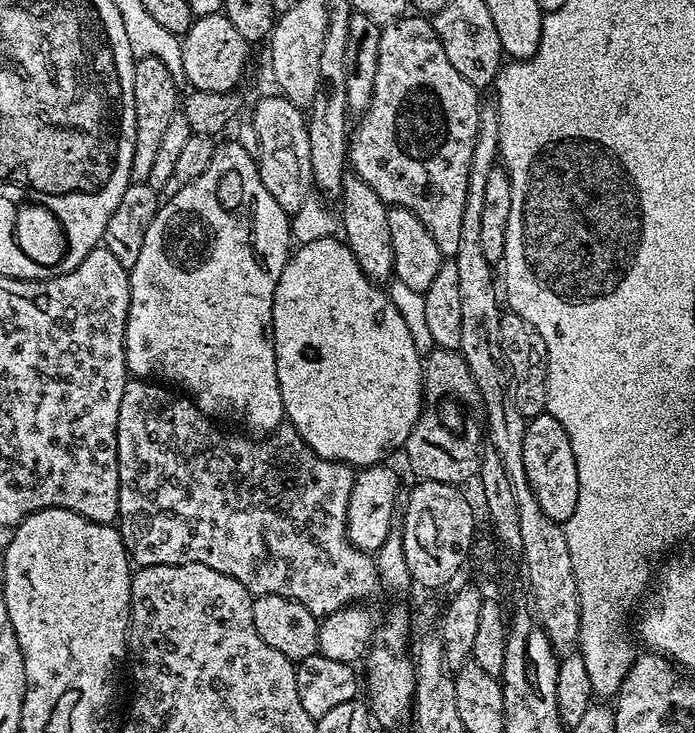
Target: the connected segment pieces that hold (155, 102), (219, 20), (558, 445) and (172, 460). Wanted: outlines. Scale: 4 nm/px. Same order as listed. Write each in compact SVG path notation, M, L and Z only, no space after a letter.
M141 56L134 63L134 118L136 129L134 130L134 158L130 158L130 181L134 184L146 184L150 178L150 169L154 166L158 149L162 143L162 137L170 118L178 110L178 85L166 70L158 58Z
M223 14L193 19L190 30L182 37L182 66L184 78L197 92L230 92L244 76L250 45L234 30Z
M546 410L524 425L522 462L526 462L526 478L538 506L542 506L542 514L563 526L574 514L574 506L578 506L578 466L574 462L574 450L570 450L570 438L566 430L562 430L562 422Z
M142 378L129 379L122 394L122 406L118 410L118 482L120 483L118 486L118 510L120 511L118 531L124 543L124 548L129 554L131 563L136 566L154 566L155 564L201 564L202 566L210 566L210 570L218 570L222 574L242 582L242 586L246 586L246 590L252 593L253 597L278 594L282 598L290 598L294 602L302 602L302 606L306 606L306 610L313 612L317 618L329 616L331 612L336 612L339 608L347 608L353 602L364 602L364 599L375 590L376 584L378 585L378 569L375 559L369 553L354 547L346 534L346 506L350 502L350 494L356 481L356 472L353 465L344 464L340 460L324 460L318 454L314 454L314 450L310 450L310 446L306 446L306 442L290 426L281 426L276 431L269 433L264 439L261 439L264 441L256 443L247 442L246 439L240 436L222 434L211 425L213 423L192 403L191 399L185 398L183 395L180 395L181 397L175 396L175 394L180 395L173 391L171 387L163 386L156 382L147 382Z

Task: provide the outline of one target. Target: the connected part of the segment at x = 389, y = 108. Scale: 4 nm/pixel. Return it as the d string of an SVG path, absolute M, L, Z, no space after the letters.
M405 14L381 27L378 42L378 74L374 74L374 94L370 98L370 106L357 119L360 120L357 124L355 121L351 129L348 142L348 164L351 171L362 178L362 182L366 182L366 186L370 186L370 190L374 190L378 198L382 198L384 204L393 208L405 208L410 210L410 214L418 214L422 226L426 226L426 230L434 234L434 242L438 242L438 250L446 258L454 258L458 254L458 237L462 234L462 210L466 210L466 182L470 174L470 158L474 154L474 142L482 107L480 96L478 89L470 82L466 82L466 78L462 78L458 70L454 70L450 58L446 58L446 50L432 28L431 19L420 14Z

